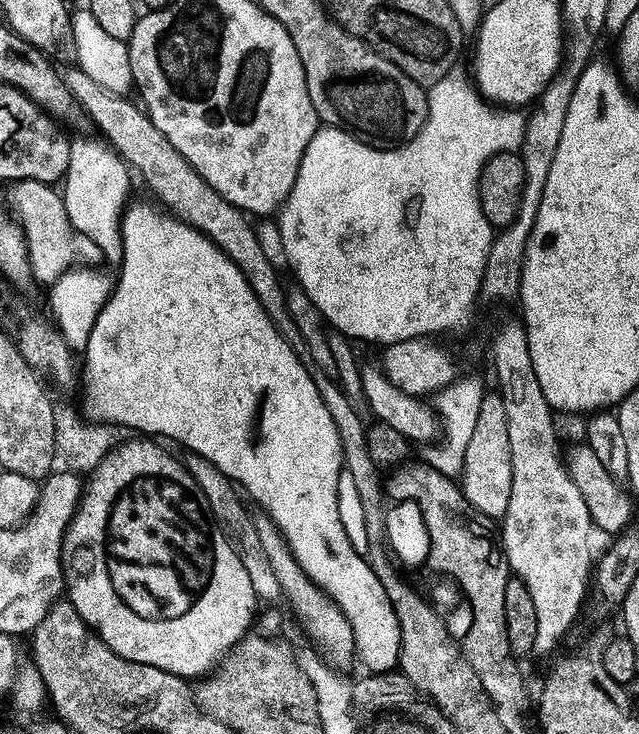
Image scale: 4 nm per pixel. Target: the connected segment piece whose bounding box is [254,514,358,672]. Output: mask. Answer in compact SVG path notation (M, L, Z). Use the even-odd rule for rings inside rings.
M263 514L254 518L254 524L264 553L272 565L274 577L280 584L283 599L285 602L287 600L293 612L300 618L307 634L312 638L310 640L317 646L327 664L338 672L344 672L344 669L351 666L353 660L355 662L358 654L349 619L342 614L341 608L298 565L293 552L289 549L284 536L278 531L276 524Z

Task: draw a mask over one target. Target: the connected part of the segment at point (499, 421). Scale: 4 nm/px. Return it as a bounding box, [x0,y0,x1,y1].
[462,394,514,521]

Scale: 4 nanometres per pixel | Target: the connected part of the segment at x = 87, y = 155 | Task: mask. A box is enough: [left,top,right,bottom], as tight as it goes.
[62,140,130,254]

